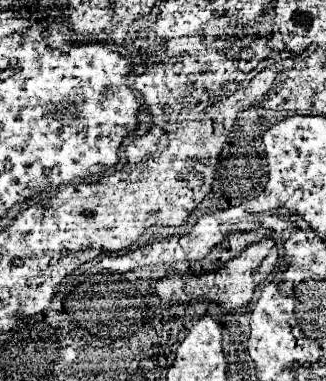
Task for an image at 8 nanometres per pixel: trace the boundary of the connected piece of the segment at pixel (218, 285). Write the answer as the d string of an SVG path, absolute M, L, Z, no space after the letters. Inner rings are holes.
M264 237L264 239L244 247L238 257L226 261L220 269L214 269L214 271L208 271L208 273L176 273L176 275L168 275L168 277L158 279L156 281L156 293L168 303L182 303L182 301L206 297L210 301L224 305L226 311L236 311L252 299L254 287L268 277L268 273L272 271L274 263L276 263L276 257L278 257L278 253L276 253L274 239ZM266 257L270 261L262 263ZM258 269L260 269L260 275L256 275Z

